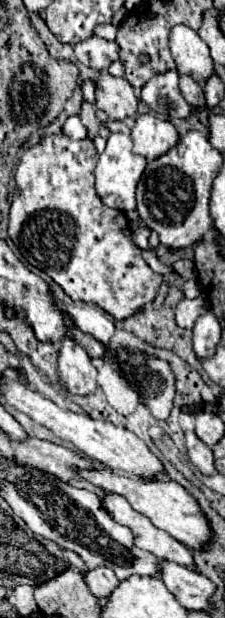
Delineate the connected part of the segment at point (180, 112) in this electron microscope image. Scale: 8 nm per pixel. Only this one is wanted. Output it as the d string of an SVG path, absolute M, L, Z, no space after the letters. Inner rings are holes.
M169 70L169 72L149 80L149 84L145 84L145 88L141 92L141 102L147 104L153 112L159 112L171 120L189 118L197 110L203 110L203 108L191 106L183 98L183 94L179 90L177 70Z

